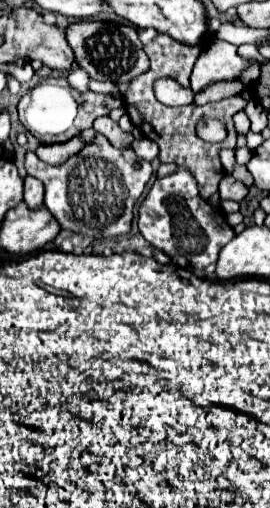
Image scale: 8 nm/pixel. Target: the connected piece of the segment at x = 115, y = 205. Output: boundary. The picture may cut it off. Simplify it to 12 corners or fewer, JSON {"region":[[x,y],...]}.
{"region":[[96,135],[68,163],[26,171],[62,229],[130,233],[152,175],[132,147]]}

